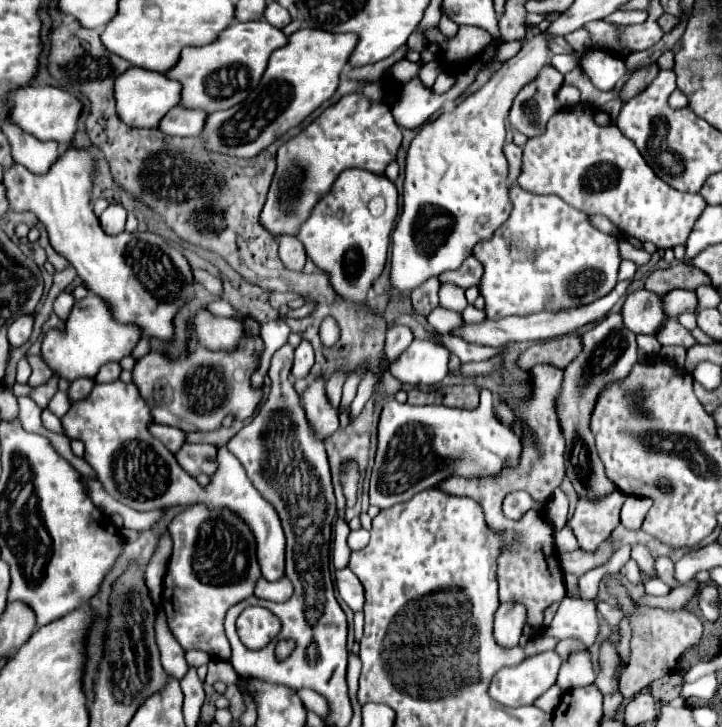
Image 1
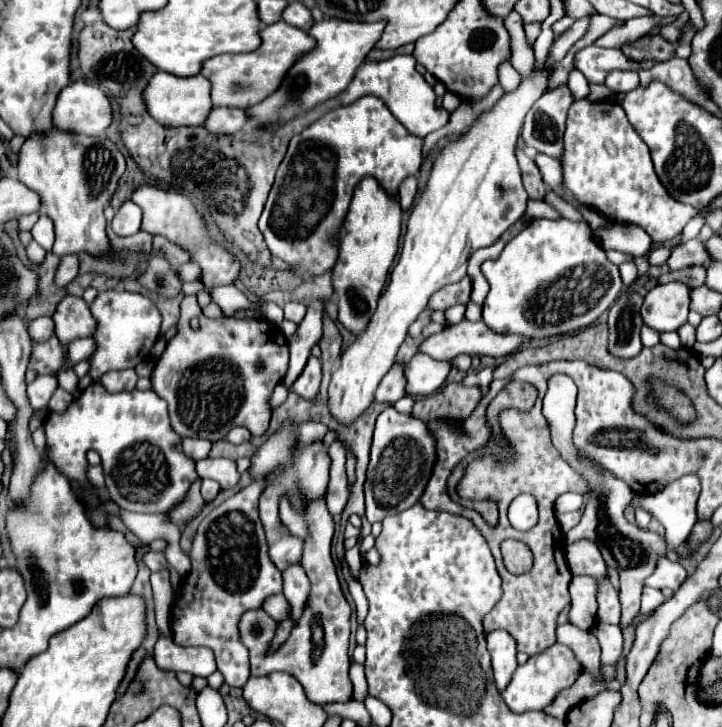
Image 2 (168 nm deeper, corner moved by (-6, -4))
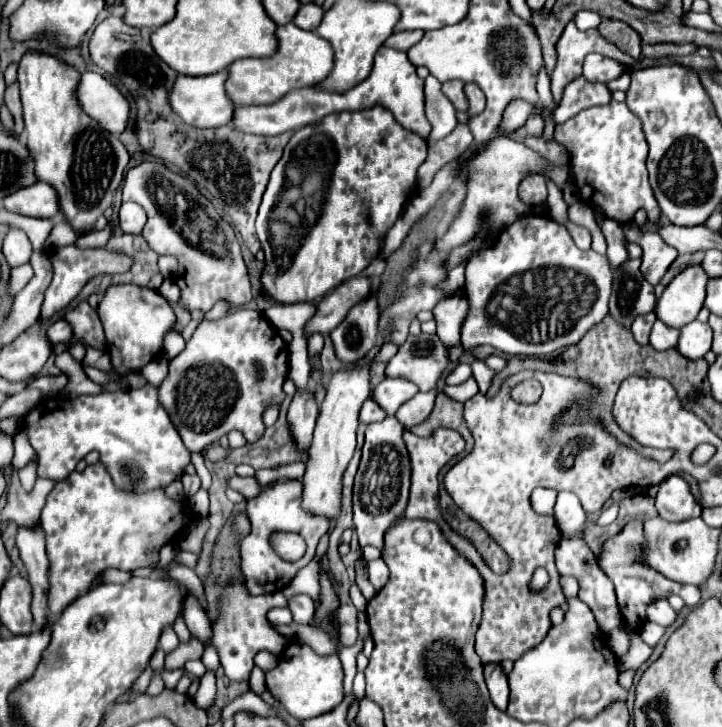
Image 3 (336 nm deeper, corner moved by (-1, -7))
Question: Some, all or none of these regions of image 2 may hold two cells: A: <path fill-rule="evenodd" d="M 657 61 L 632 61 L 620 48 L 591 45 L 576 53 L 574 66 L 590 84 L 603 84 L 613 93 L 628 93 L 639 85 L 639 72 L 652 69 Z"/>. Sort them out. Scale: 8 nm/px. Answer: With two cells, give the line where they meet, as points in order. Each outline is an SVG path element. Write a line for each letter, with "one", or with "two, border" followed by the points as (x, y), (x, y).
A: two, border (638, 72), (624, 69), (612, 70), (606, 75), (603, 83)

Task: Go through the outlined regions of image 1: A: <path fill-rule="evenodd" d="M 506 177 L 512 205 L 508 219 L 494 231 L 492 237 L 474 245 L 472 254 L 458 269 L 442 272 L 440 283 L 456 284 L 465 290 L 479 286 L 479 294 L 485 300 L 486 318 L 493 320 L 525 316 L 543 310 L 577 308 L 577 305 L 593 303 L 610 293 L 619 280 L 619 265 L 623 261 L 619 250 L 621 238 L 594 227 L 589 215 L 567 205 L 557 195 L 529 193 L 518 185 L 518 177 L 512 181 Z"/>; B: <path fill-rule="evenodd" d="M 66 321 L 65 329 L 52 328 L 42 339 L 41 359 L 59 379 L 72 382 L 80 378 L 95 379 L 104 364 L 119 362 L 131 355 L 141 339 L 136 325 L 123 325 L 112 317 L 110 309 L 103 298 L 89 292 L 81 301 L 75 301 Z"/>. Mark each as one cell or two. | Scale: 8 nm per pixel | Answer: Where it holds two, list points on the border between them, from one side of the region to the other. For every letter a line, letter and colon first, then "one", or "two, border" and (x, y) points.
A: two, border (472, 253), (482, 265), (479, 285)
B: one

